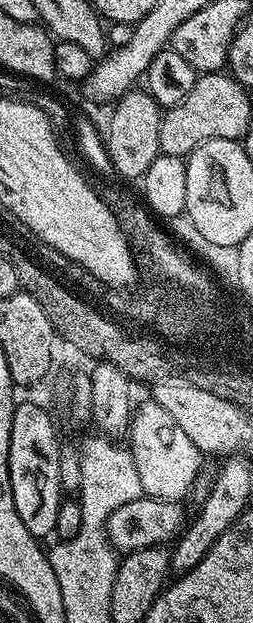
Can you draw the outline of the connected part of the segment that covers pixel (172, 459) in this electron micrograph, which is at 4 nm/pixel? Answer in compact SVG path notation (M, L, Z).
M147 402L135 409L130 420L130 435L132 441L130 447L134 466L138 466L138 478L142 478L142 490L144 495L153 496L159 500L179 501L180 496L187 497L192 491L192 483L197 476L201 475L200 460L202 454L190 438L186 438L186 433L162 406L155 402Z

